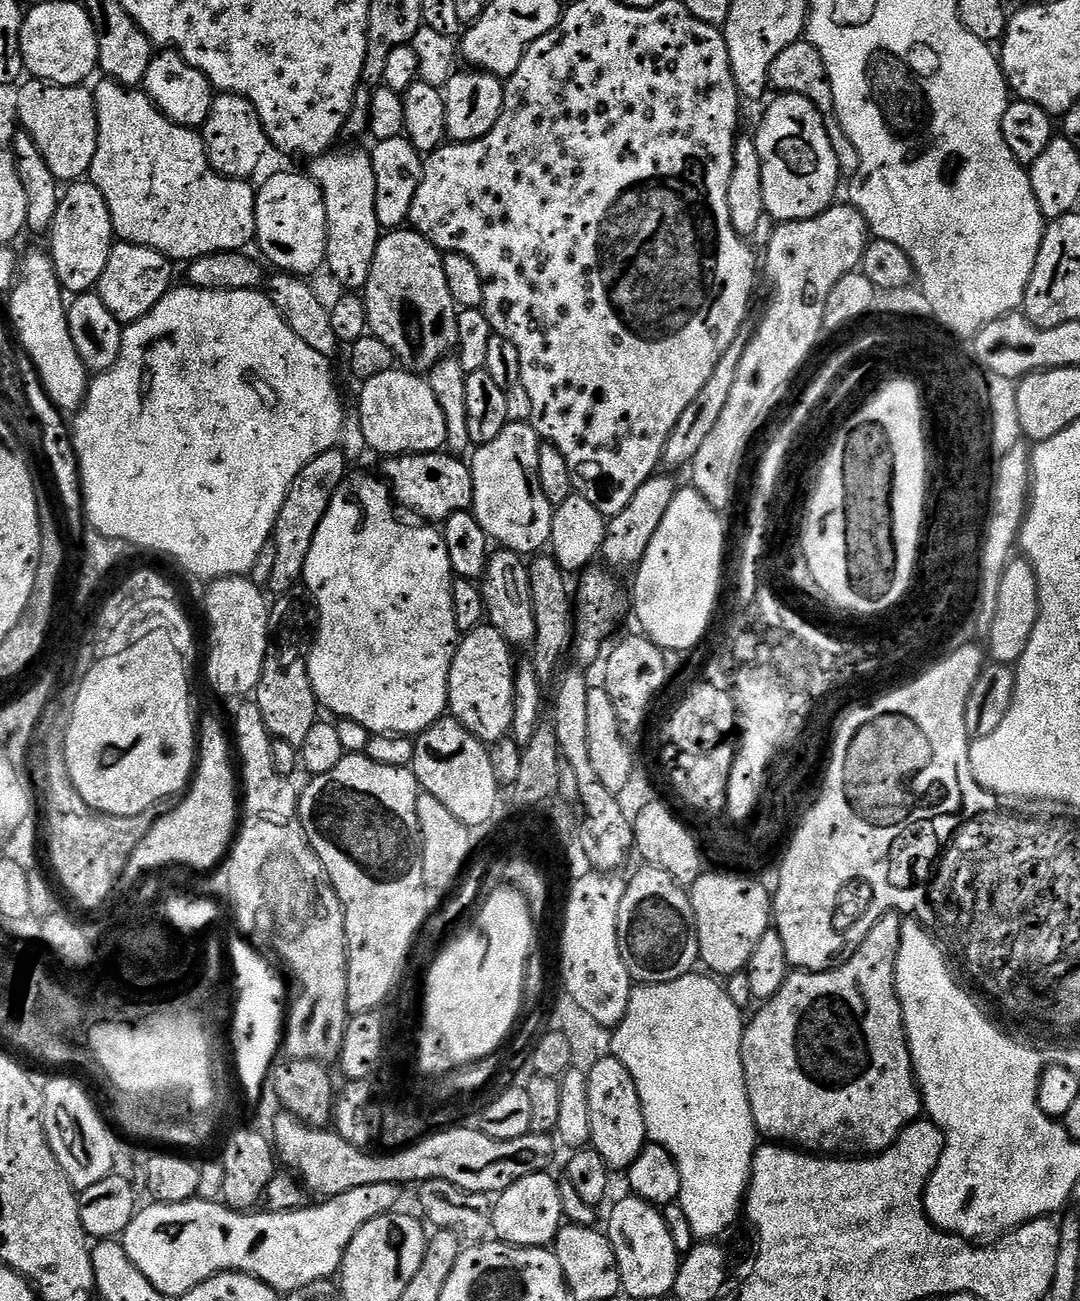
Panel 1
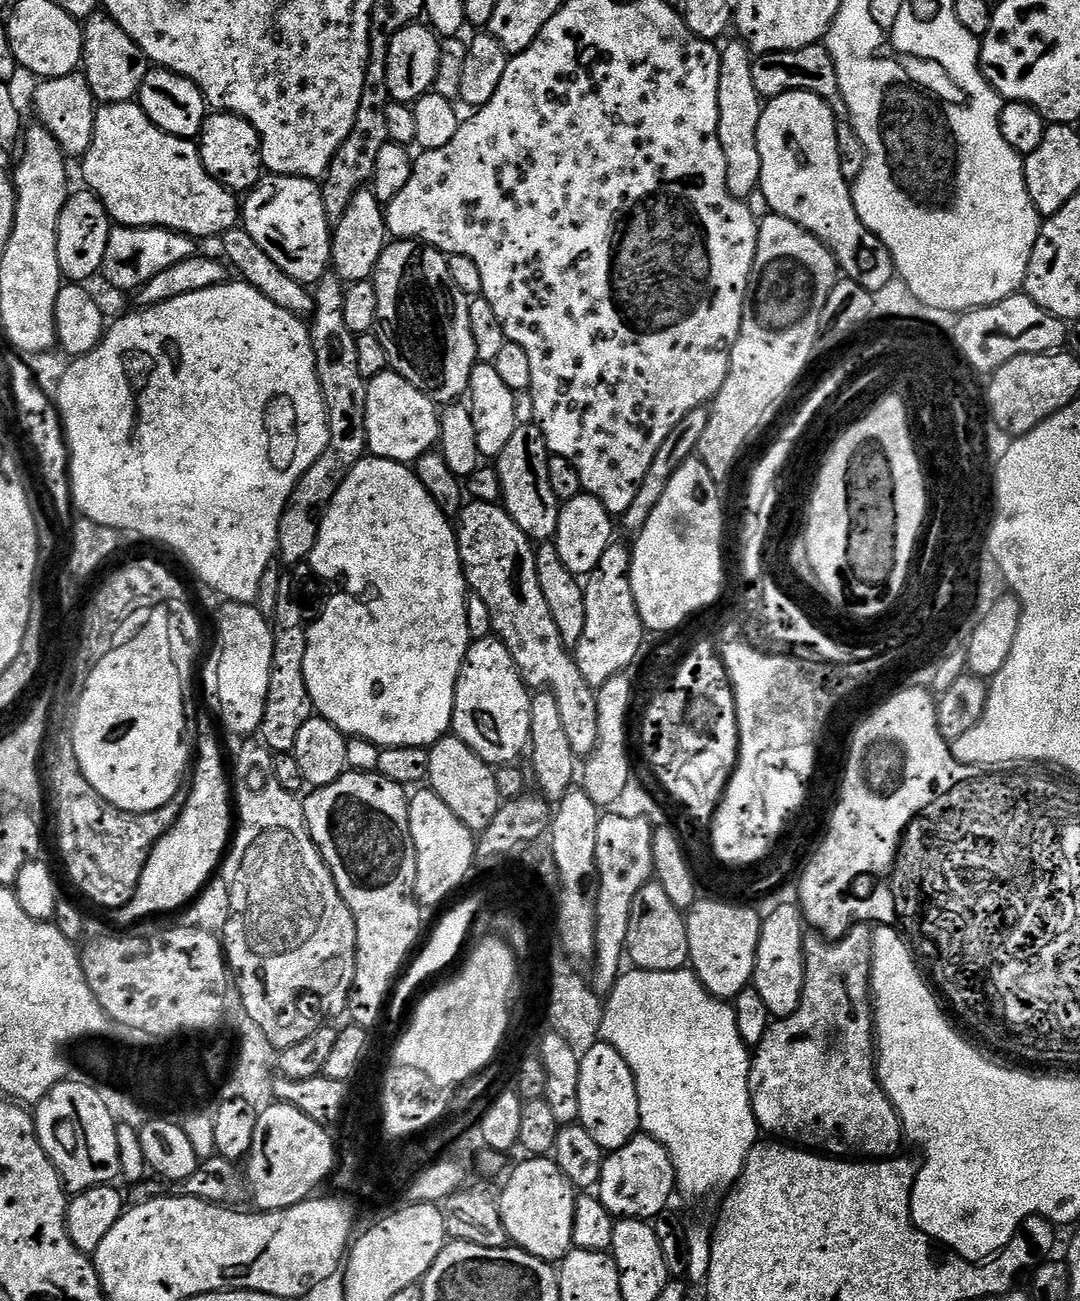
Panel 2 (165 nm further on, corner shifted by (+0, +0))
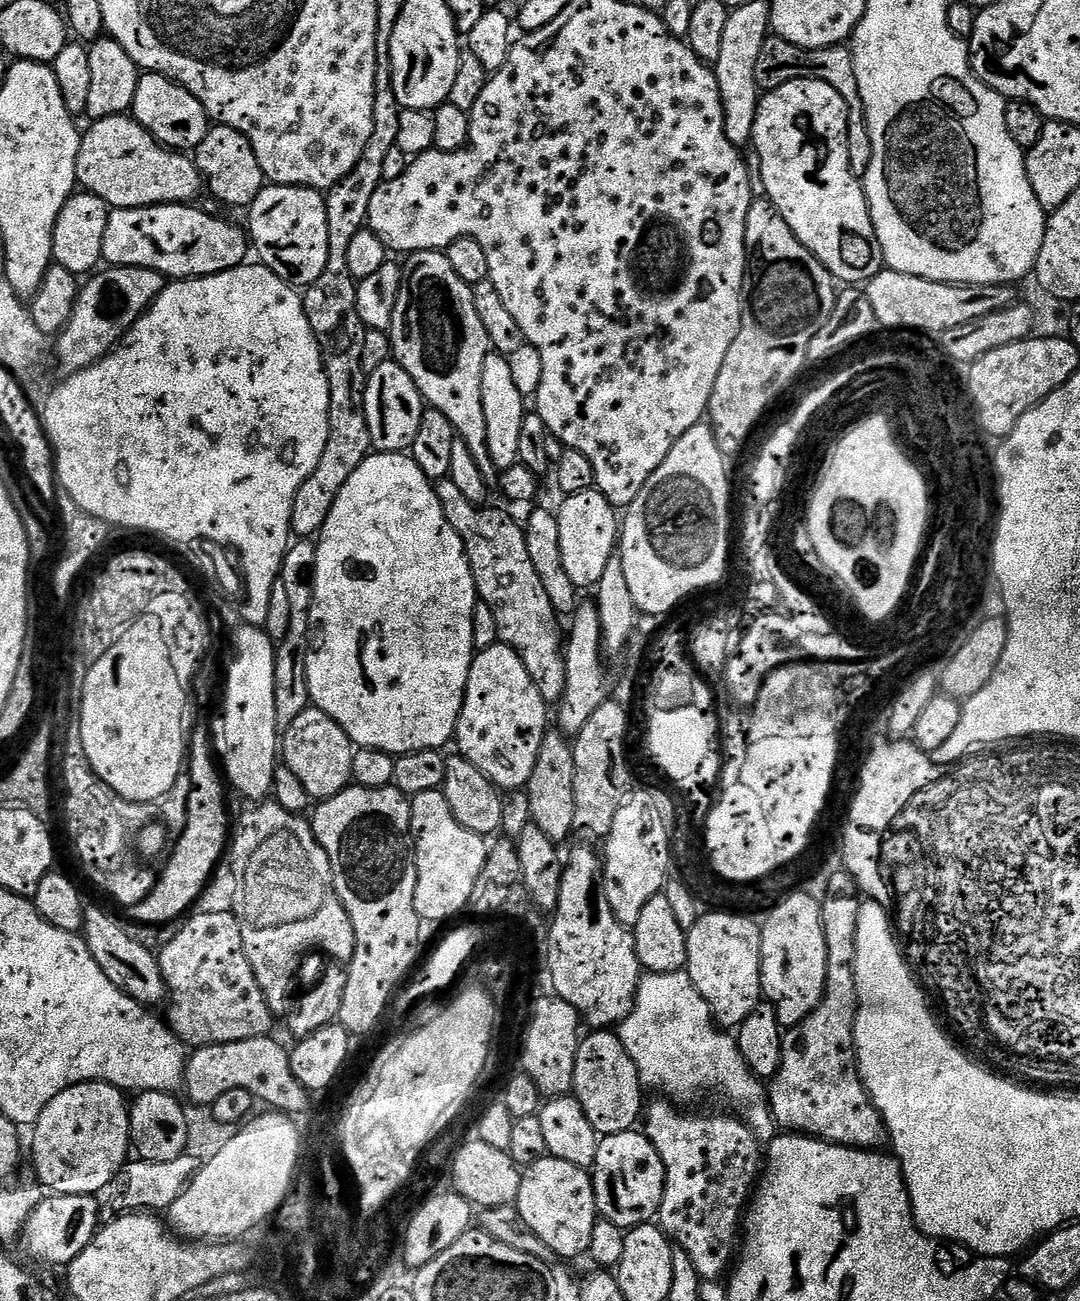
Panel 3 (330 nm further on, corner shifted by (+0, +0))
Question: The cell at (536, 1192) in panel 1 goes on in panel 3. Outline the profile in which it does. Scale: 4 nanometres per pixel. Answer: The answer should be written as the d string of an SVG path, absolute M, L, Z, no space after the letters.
M543 1156L521 1171L514 1207L520 1215L520 1223L538 1234L546 1246L550 1246L553 1257L565 1256L572 1260L575 1256L583 1257L587 1253L590 1234L594 1232L598 1219L596 1195L589 1169L562 1162L562 1158Z

